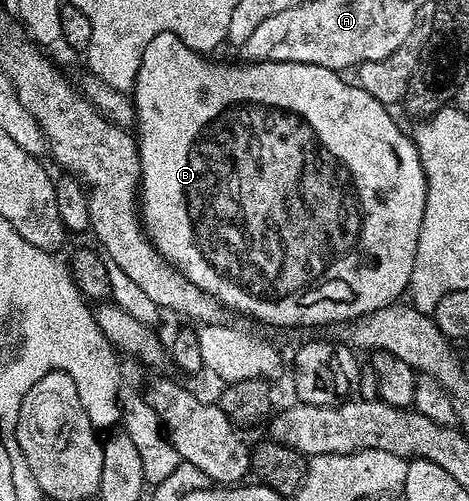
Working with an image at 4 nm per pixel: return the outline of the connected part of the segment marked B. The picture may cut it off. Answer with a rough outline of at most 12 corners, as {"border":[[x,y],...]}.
{"border":[[171,32],[139,215],[224,309],[408,291],[427,183],[388,105]]}

